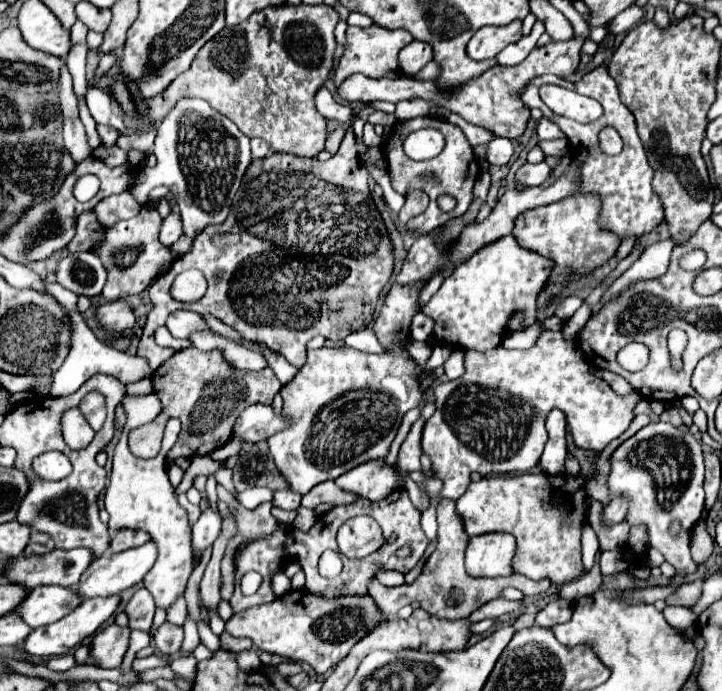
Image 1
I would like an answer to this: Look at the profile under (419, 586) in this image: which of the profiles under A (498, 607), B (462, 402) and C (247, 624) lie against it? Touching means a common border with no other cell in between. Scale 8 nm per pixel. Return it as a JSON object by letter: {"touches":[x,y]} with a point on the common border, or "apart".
{"A":{"touches":[483,604]},"B":{"touches":[436,512]},"C":{"touches":[376,605]}}

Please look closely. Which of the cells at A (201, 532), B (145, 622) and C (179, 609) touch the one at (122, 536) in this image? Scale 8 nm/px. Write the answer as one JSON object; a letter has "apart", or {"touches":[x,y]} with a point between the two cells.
{"A":"apart","B":"apart","C":"apart"}

